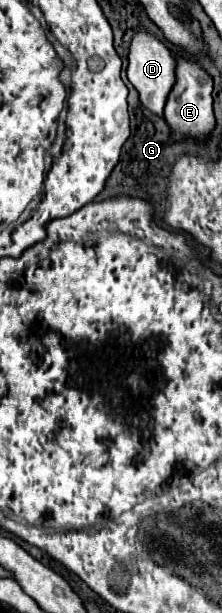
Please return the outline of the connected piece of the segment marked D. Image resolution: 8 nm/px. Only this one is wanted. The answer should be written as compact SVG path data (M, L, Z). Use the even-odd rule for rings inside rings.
M142 25L134 31L132 41L130 41L126 75L128 75L130 83L136 87L136 91L140 93L142 105L148 107L150 111L154 111L156 115L162 115L166 97L174 85L174 57L170 53L170 49Z

